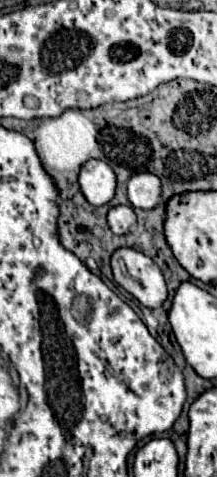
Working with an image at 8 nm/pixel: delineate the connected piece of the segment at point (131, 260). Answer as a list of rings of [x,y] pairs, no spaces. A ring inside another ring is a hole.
[[[119,247],[111,255],[111,269],[115,281],[129,291],[141,305],[155,309],[167,299],[167,287],[157,263],[133,247]],[[119,261],[125,263],[127,277],[121,273]]]

